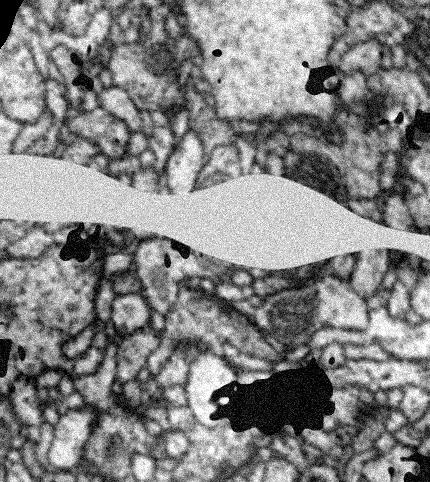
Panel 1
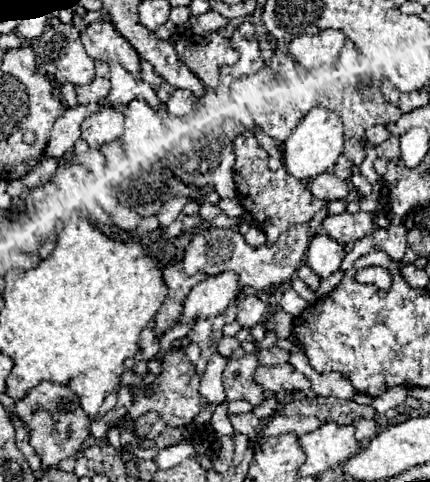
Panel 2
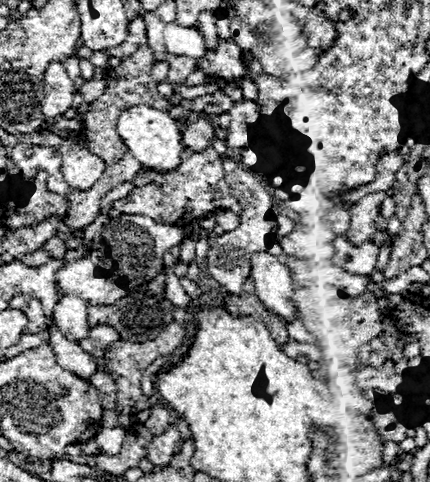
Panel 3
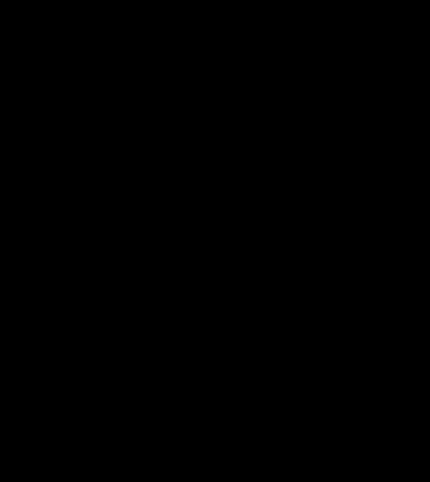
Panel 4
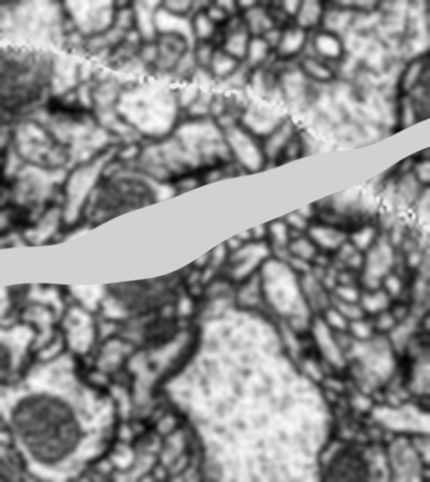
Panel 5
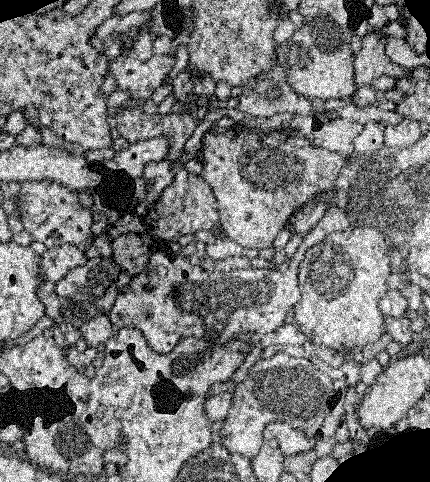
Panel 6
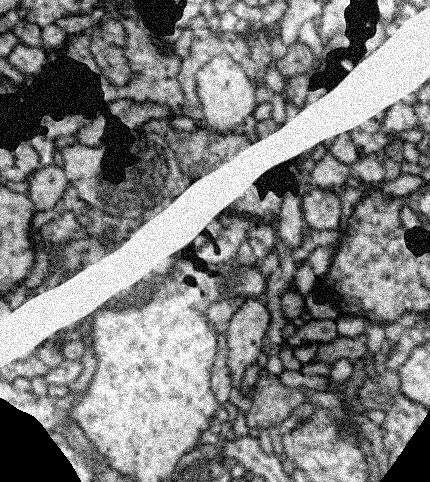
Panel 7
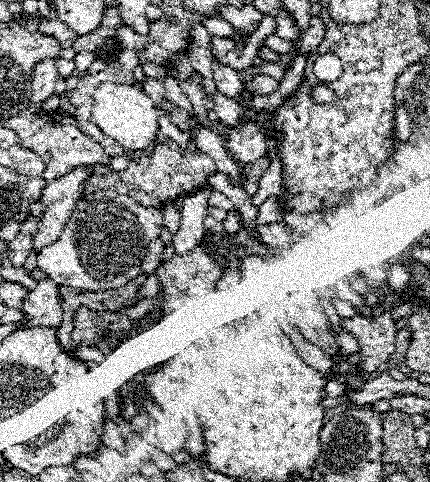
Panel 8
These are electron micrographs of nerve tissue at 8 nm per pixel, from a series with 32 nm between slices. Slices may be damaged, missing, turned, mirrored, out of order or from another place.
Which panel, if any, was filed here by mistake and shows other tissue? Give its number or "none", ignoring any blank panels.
6

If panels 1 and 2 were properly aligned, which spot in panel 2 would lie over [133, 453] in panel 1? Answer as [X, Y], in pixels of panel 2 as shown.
[409, 163]

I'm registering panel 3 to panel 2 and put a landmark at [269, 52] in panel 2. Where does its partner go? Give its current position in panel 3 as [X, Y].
[47, 137]

